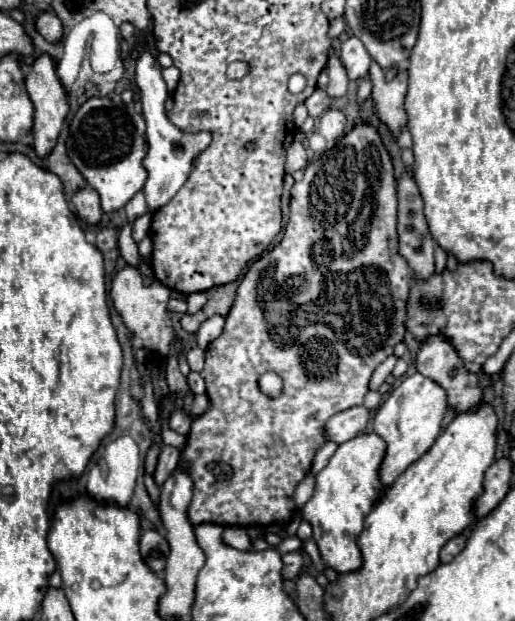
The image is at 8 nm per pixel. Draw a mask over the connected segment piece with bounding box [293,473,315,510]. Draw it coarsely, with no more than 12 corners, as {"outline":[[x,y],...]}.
{"outline":[[315,475],[297,485],[293,498],[301,509],[313,495]]}

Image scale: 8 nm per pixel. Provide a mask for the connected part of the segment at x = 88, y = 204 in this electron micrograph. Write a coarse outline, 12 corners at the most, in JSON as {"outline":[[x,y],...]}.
{"outline":[[81,189],[71,197],[87,225],[101,221],[99,195]]}

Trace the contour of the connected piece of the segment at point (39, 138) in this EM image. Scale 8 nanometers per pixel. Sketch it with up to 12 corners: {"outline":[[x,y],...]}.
{"outline":[[49,55],[25,79],[35,107],[33,149],[47,157],[69,111]]}

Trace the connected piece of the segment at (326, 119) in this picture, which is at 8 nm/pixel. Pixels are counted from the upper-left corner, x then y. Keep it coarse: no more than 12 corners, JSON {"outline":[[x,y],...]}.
{"outline":[[329,109],[319,117],[319,133],[327,141],[345,135],[347,117]]}

